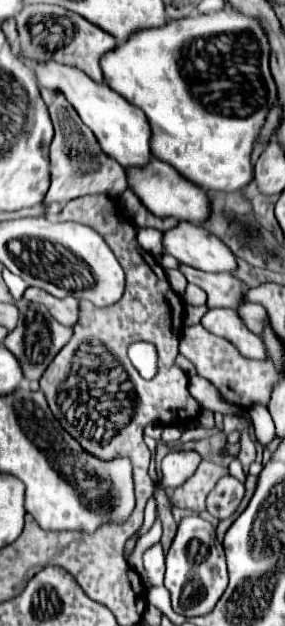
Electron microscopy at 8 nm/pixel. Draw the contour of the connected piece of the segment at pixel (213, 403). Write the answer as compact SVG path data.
M192 377L188 383L188 389L192 393L192 397L204 407L204 409L212 409L214 413L222 413L222 415L242 415L242 409L236 409L232 405L226 405L226 401L220 397L220 393L216 393L216 387L210 381L204 381L202 377Z

